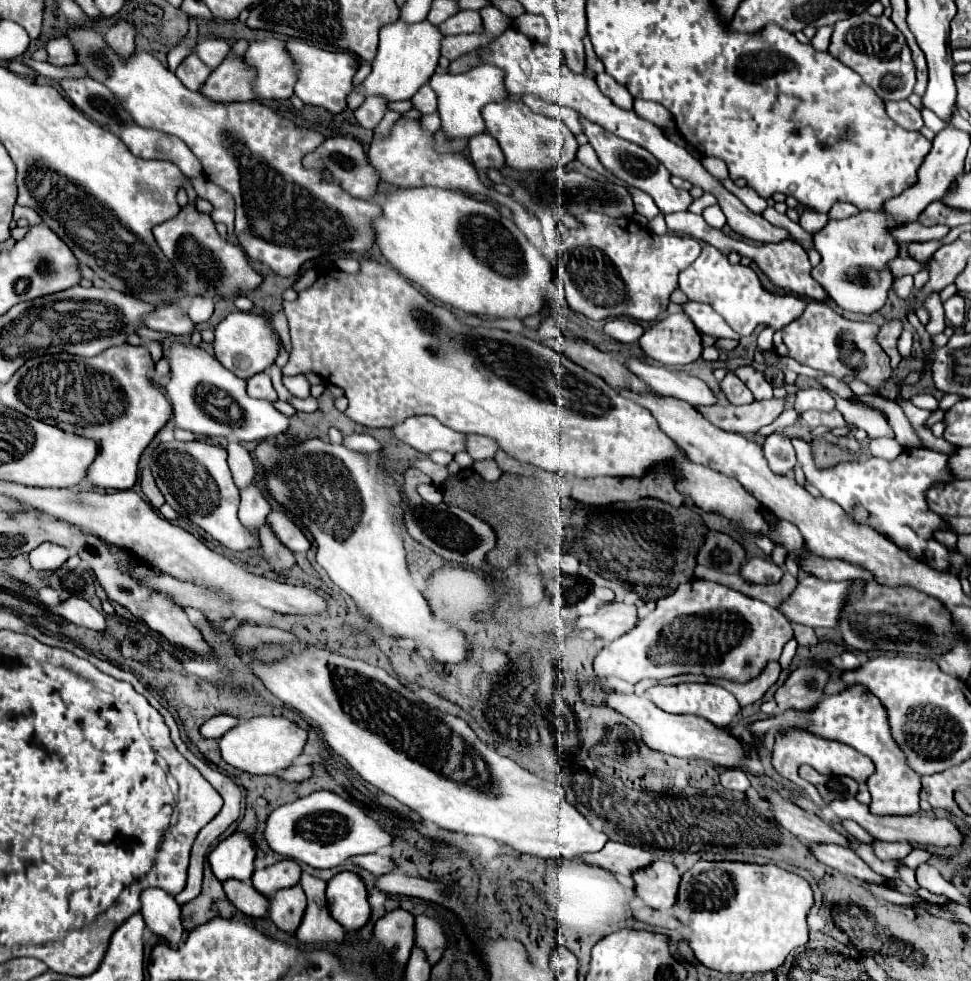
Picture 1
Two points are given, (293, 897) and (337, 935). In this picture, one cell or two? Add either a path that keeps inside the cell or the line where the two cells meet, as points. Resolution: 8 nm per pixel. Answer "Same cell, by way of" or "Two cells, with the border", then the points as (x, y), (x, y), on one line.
Two cells, with the border (295, 933), (296, 930), (299, 928), (299, 925), (301, 924), (306, 909), (306, 895), (303, 891), (303, 888), (299, 884)

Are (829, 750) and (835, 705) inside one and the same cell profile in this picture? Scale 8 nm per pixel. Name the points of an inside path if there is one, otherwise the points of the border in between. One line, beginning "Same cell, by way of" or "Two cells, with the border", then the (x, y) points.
Two cells, with the border (804, 730), (810, 731), (810, 734), (820, 735), (825, 739), (846, 743), (857, 751)

